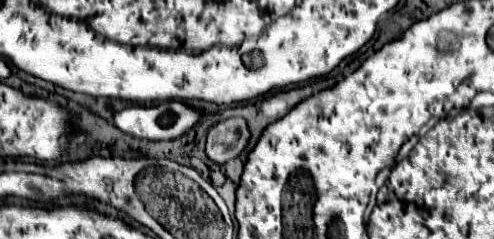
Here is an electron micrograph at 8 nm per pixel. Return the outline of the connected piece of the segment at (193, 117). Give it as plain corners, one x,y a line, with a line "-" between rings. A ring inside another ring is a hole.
164,100
154,106
130,106
114,116
114,124
136,138
174,140
194,128
202,118
198,108
180,100

